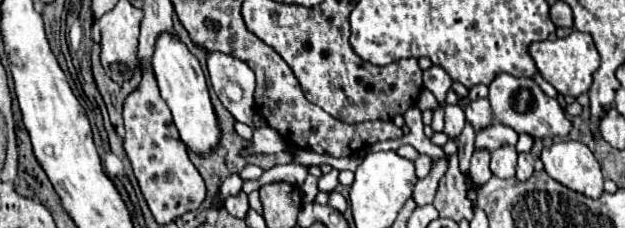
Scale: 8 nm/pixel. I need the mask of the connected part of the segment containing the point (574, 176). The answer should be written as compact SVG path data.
M560 141L550 143L542 149L540 155L544 171L566 185L572 191L578 191L586 197L598 199L604 193L604 179L600 165L592 151L578 141Z

